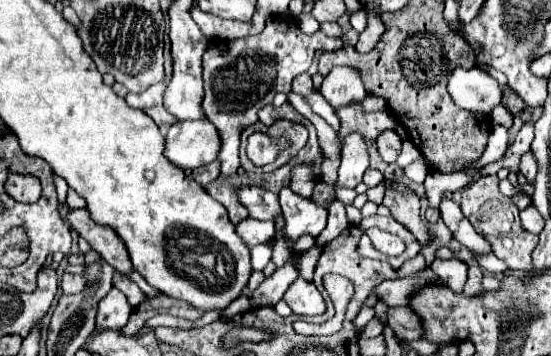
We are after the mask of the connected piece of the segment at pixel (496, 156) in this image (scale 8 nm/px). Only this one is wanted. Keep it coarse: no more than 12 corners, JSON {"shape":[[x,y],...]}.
{"shape":[[493,126],[483,156],[461,172],[501,160],[507,150],[507,128]]}

